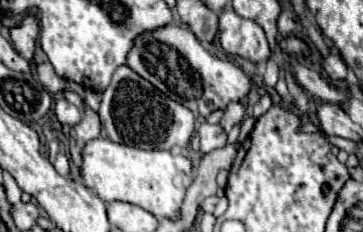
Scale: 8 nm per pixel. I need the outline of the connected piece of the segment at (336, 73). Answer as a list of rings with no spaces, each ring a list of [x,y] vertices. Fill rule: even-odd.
[[[326,55],[322,59],[322,67],[332,79],[346,79],[346,63],[340,55]]]

